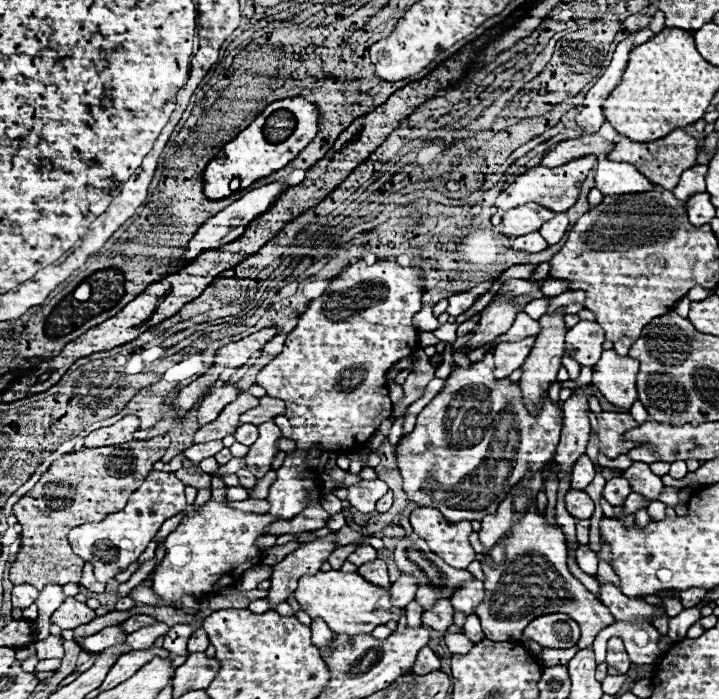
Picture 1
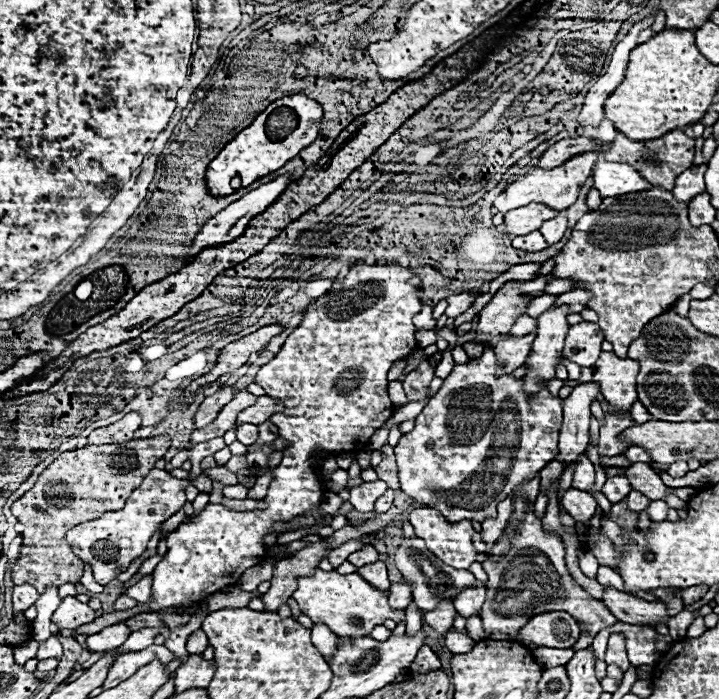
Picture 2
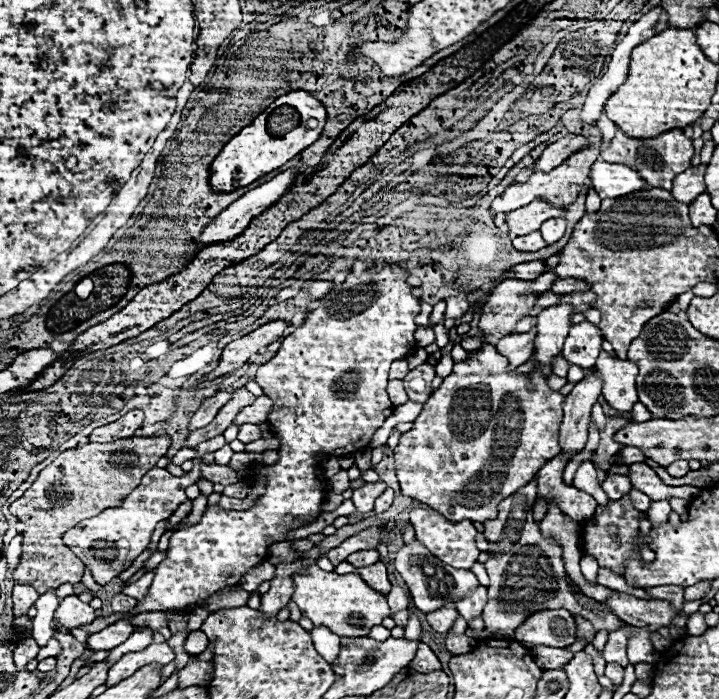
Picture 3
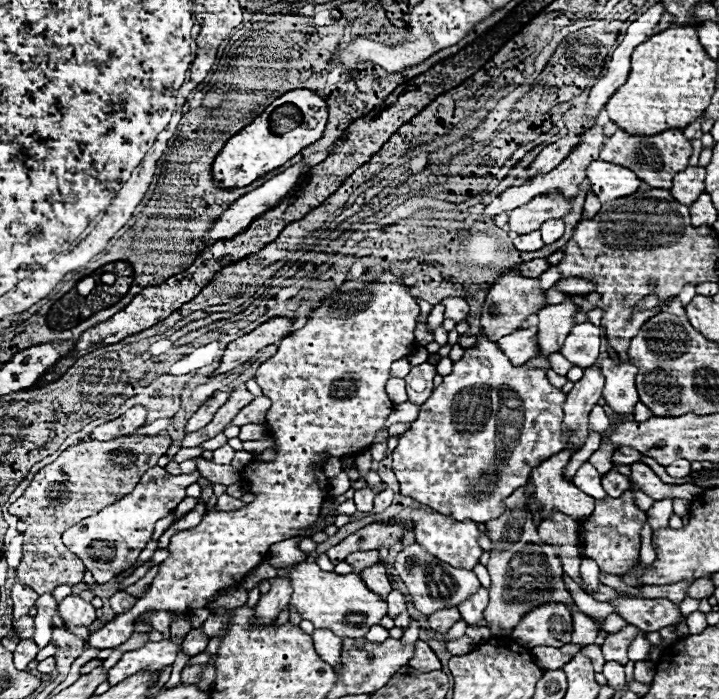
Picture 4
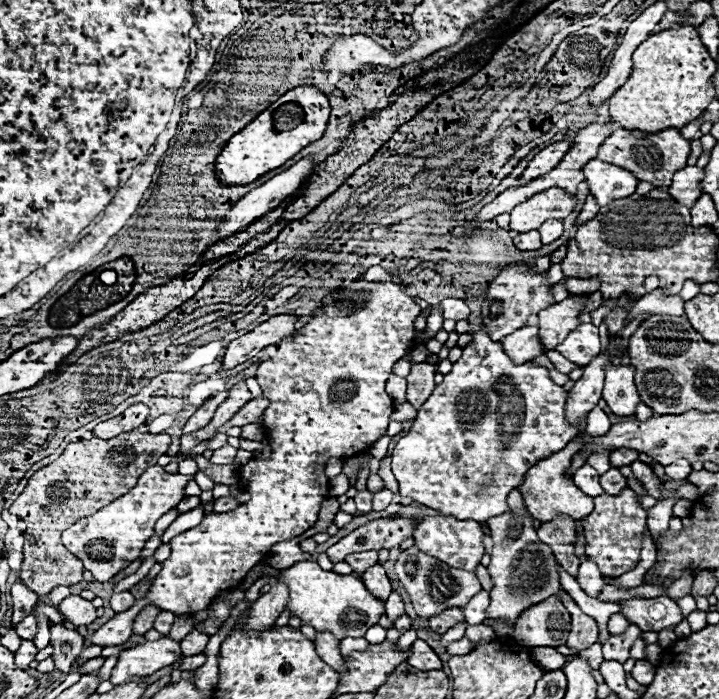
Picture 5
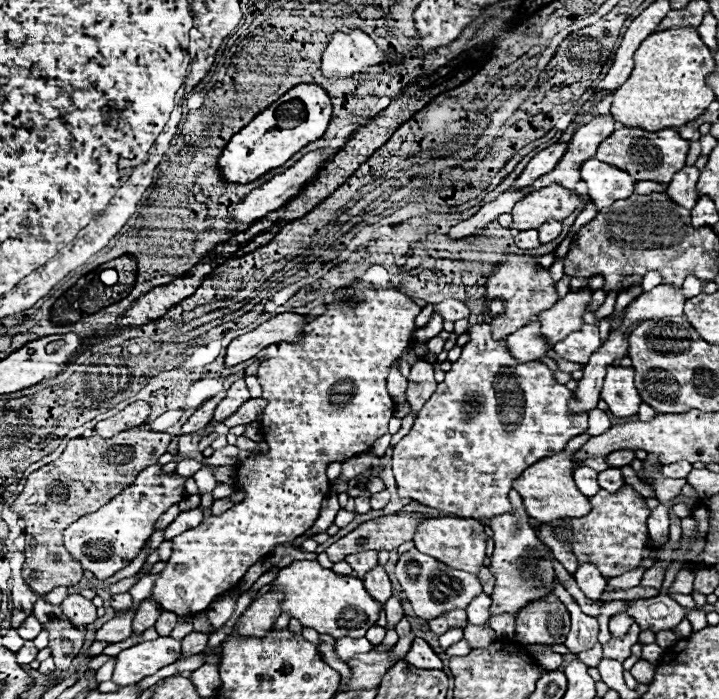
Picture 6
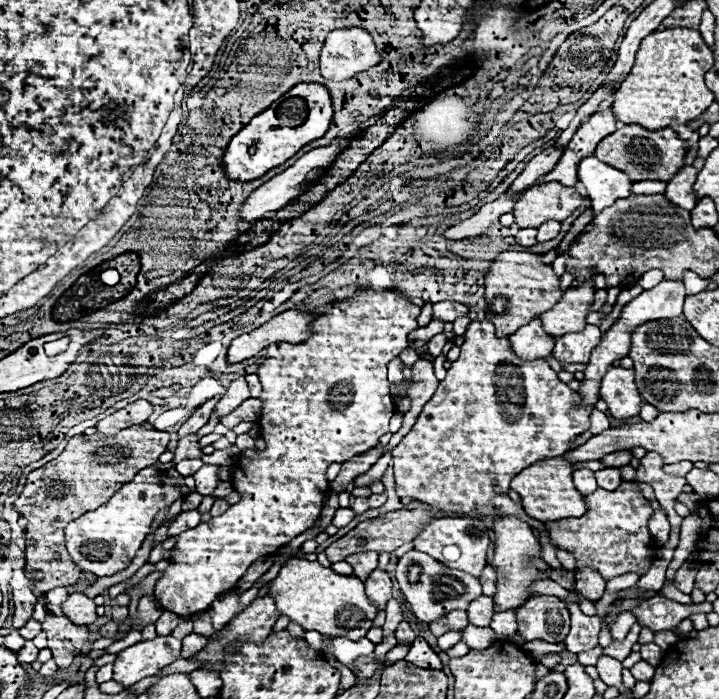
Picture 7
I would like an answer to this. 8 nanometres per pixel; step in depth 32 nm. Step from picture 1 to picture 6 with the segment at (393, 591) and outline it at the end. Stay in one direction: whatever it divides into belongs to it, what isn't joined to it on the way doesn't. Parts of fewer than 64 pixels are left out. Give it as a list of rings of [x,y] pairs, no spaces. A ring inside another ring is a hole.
[[[392,596],[386,604],[384,604],[384,612],[386,612],[386,630],[394,630],[396,624],[402,620],[404,612],[402,612],[402,604],[396,596]]]

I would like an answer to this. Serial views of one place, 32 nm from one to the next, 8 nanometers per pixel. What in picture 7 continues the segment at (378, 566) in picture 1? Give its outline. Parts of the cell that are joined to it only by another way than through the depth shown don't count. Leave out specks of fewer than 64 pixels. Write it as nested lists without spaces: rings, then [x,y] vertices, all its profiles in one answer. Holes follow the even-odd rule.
[[[376,568],[366,582],[366,596],[368,600],[378,608],[384,610],[386,602],[392,598],[392,580],[388,578],[388,574],[380,568]]]

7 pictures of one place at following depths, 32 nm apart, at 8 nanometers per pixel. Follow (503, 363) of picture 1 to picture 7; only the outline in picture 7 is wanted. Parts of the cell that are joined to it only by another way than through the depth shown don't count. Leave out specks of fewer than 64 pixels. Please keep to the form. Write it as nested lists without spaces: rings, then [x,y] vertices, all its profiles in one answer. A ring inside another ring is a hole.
[[[540,318],[522,326],[514,334],[510,334],[510,344],[514,354],[520,358],[548,358],[554,348],[554,338],[542,330]]]

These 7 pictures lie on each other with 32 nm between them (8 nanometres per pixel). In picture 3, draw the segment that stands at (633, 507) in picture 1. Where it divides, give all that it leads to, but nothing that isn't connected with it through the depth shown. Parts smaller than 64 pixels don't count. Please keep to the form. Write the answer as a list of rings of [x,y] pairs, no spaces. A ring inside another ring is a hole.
[[[632,488],[629,494],[632,506],[634,506],[634,508],[642,512],[645,512],[649,508],[652,500],[644,493],[636,490],[635,488]]]

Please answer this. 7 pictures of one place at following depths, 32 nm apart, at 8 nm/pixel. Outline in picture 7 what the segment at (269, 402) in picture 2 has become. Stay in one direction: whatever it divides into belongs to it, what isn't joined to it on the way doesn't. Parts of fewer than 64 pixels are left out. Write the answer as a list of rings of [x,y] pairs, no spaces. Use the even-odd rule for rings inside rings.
[[[248,398],[236,410],[232,410],[226,416],[222,416],[220,422],[226,428],[234,428],[238,422],[256,422],[260,418],[260,410],[262,410],[262,402],[258,398]]]

